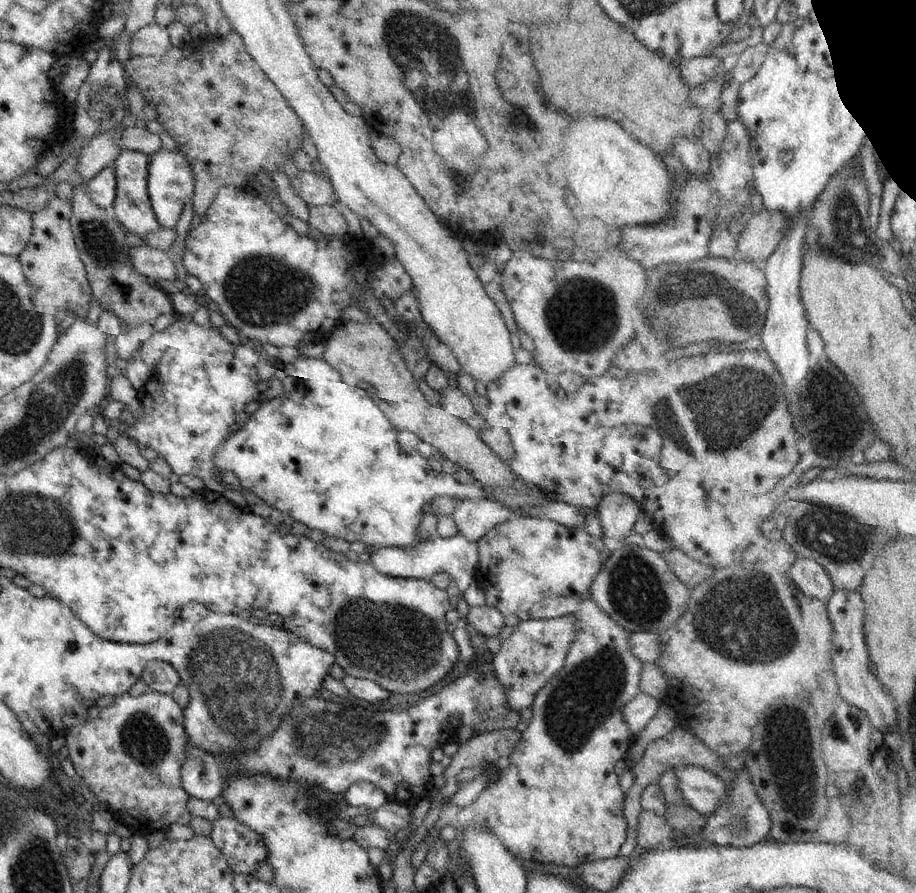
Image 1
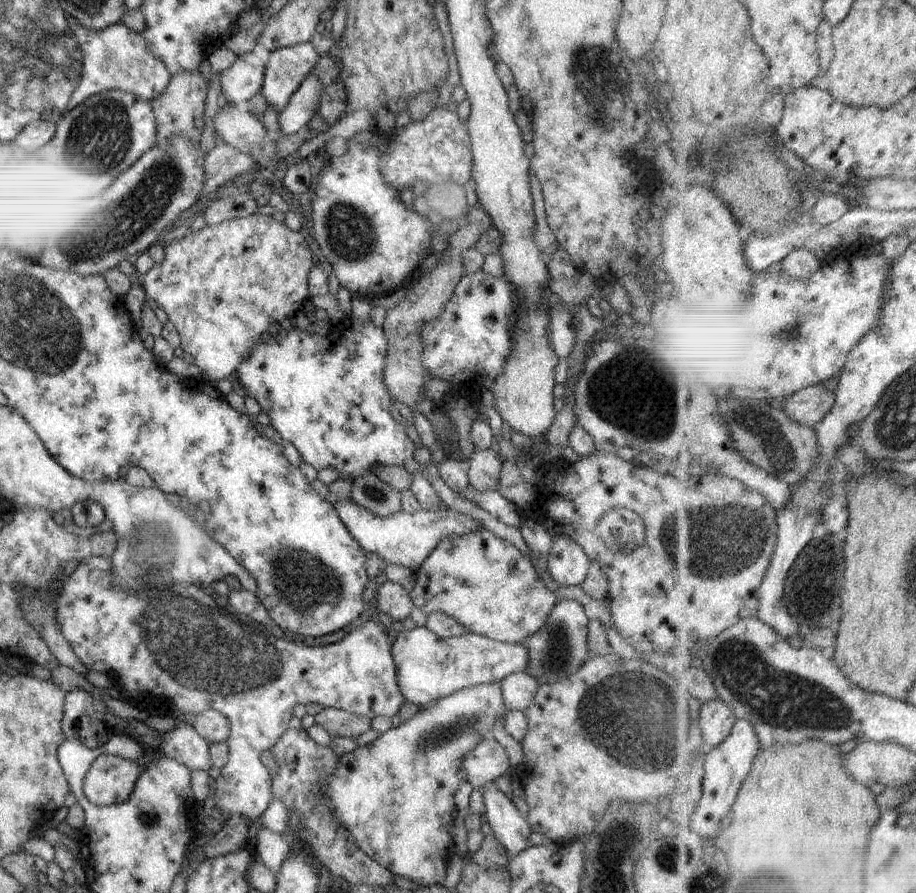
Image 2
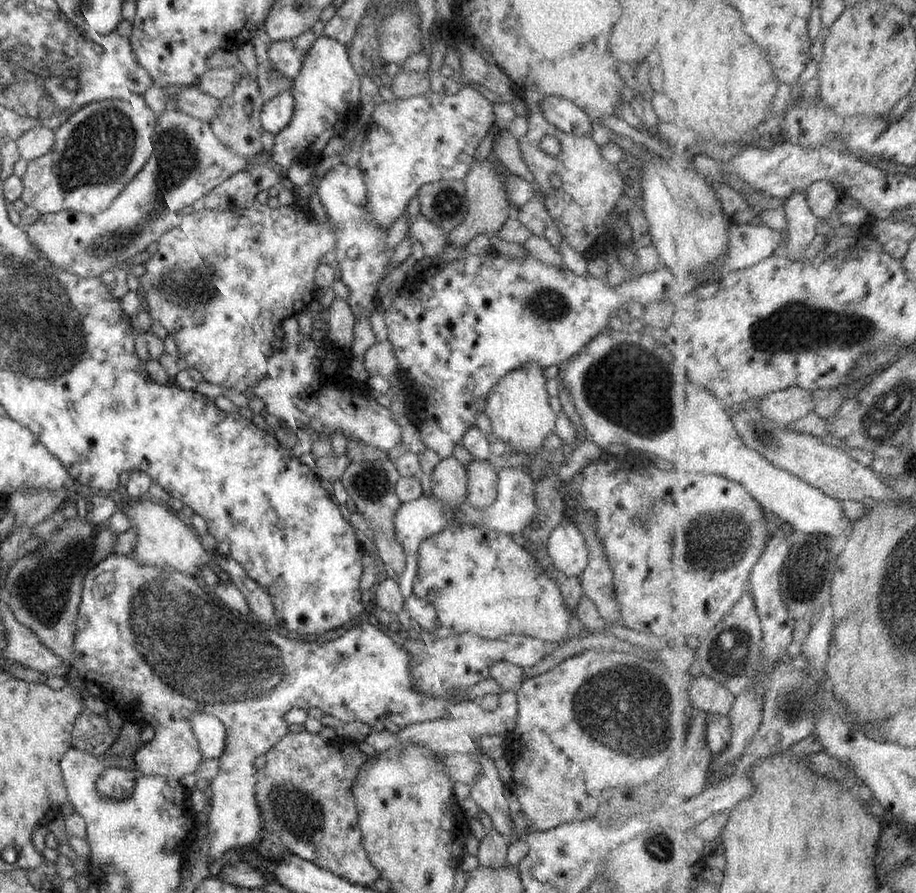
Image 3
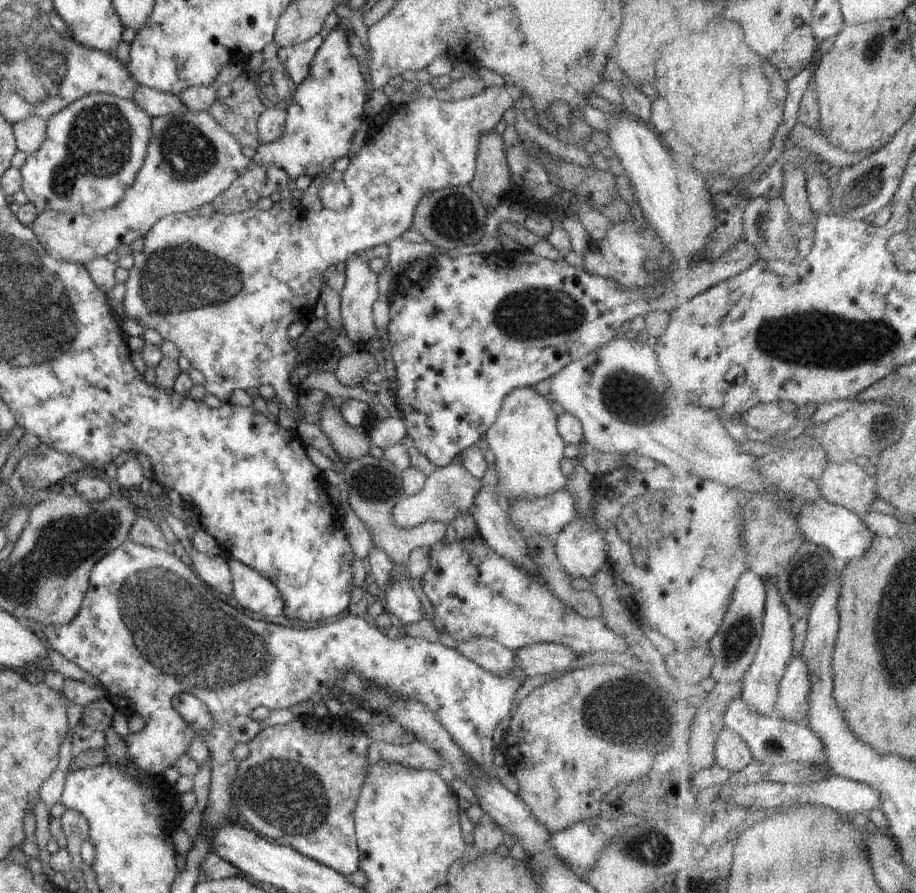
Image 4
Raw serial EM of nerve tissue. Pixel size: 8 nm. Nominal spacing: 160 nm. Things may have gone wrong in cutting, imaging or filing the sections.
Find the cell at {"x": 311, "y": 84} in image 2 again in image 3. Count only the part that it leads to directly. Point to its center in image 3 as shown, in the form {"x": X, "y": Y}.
{"x": 276, "y": 114}

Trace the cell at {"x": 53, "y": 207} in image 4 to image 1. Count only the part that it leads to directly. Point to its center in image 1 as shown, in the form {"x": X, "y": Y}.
{"x": 14, "y": 321}

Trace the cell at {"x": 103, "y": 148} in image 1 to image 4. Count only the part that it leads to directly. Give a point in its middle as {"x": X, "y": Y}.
{"x": 303, "y": 19}

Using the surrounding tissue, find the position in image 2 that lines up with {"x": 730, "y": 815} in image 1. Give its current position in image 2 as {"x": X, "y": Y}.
{"x": 539, "y": 889}

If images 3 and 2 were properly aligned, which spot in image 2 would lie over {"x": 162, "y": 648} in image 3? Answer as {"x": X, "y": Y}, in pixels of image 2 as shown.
{"x": 159, "y": 642}

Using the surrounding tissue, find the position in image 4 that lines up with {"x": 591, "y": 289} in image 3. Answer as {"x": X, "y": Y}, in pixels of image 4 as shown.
{"x": 594, "y": 295}

